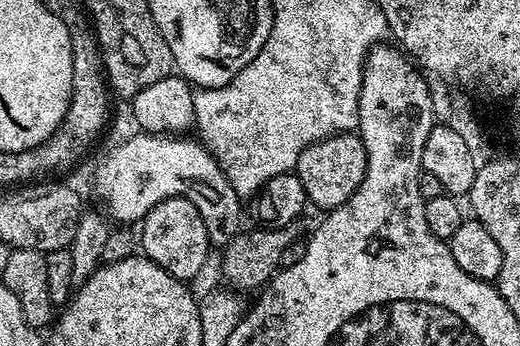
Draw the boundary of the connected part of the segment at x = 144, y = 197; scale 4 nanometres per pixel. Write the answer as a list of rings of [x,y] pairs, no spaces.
[[[142,131],[136,134],[121,142],[95,169],[95,189],[100,199],[107,201],[110,220],[139,223],[157,203],[170,197],[184,197],[197,207],[212,246],[227,246],[240,232],[239,216],[242,213],[244,216],[245,209],[239,206],[241,198],[233,191],[225,171],[206,145],[198,140],[190,141],[187,135],[156,135]]]

